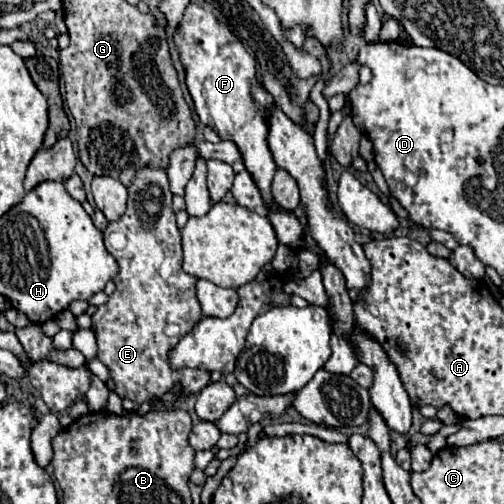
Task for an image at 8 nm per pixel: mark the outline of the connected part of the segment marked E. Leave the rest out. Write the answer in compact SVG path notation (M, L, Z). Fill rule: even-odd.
M142 168L128 188L126 214L118 222L108 224L104 232L104 244L118 262L118 274L114 278L114 294L92 314L92 332L98 342L98 360L110 370L116 394L136 404L148 400L152 406L158 406L162 394L170 392L176 384L182 386L178 398L186 398L188 394L198 394L210 382L210 372L174 370L168 360L178 340L202 318L196 300L196 278L182 270L180 232L170 204L172 192L166 172ZM146 204L162 206L160 212L152 212Z

